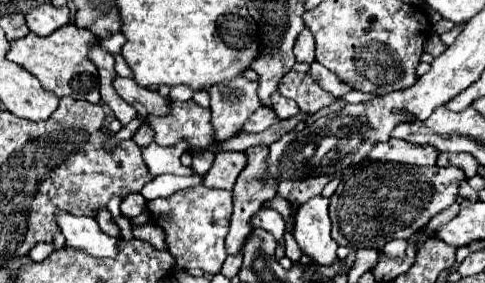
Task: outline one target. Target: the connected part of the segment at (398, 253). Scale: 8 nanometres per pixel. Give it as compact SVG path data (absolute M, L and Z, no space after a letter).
M393 239L393 241L385 243L385 247L381 247L379 255L391 257L391 259L403 259L405 257L405 249L407 249L407 241L405 239Z

